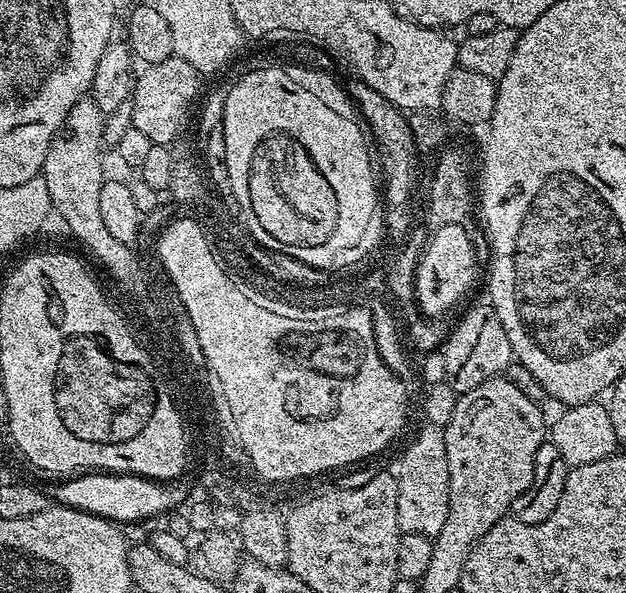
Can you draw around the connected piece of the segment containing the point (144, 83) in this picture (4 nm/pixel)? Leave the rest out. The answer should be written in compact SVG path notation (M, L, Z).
M170 56L165 62L148 64L135 77L135 88L131 91L131 127L141 130L152 144L170 146L184 131L187 111L199 92L201 74L185 58Z

